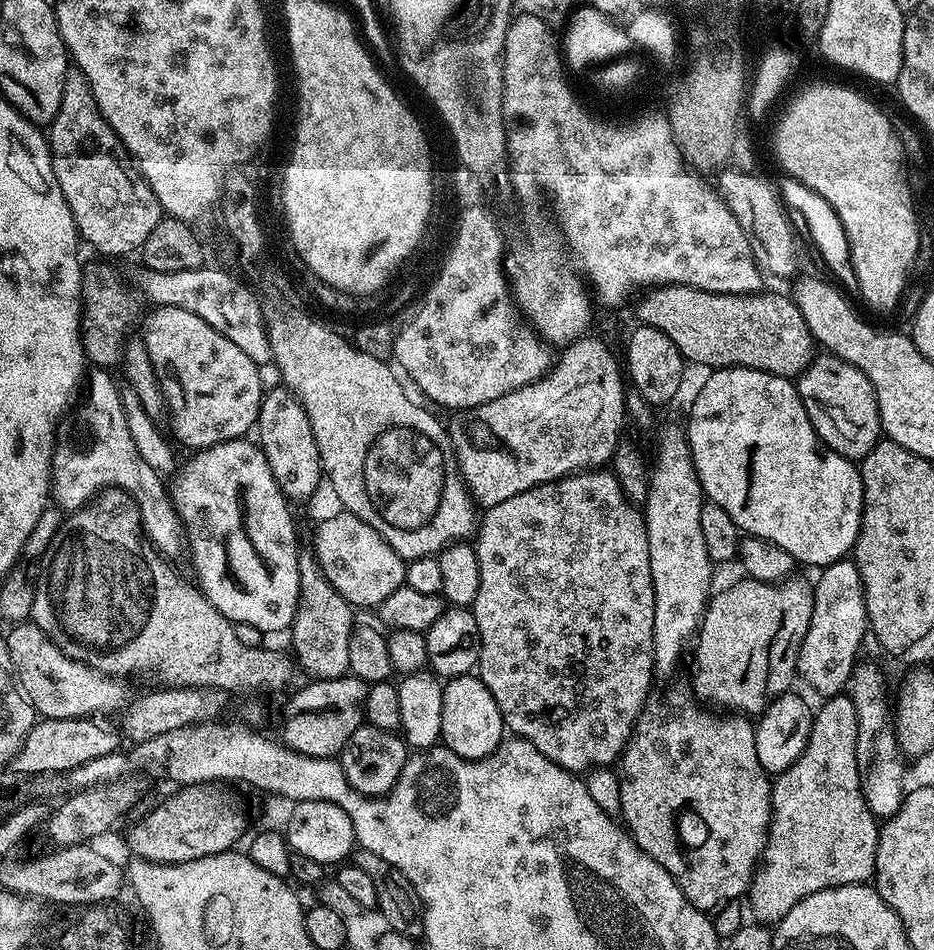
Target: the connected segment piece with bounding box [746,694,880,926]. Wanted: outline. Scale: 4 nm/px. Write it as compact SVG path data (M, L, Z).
M841 694L827 697L823 703L820 709L815 709L812 729L802 754L772 780L772 820L768 823L768 840L746 893L746 901L756 915L753 917L765 926L779 924L782 917L790 914L790 910L810 894L871 881L876 871L880 828L878 817L866 806L860 785L856 753L858 718L854 702L851 696Z

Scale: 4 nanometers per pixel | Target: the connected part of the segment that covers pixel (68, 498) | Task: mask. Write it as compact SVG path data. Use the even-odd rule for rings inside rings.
M93 367L86 376L88 389L79 393L80 401L78 396L71 411L59 421L56 443L52 446L51 499L61 513L71 514L85 507L101 490L120 488L136 499L140 523L146 526L152 547L161 554L176 552L179 548L181 551L186 540L169 489L162 476L152 470L135 449L123 414L120 388L107 374L103 367Z

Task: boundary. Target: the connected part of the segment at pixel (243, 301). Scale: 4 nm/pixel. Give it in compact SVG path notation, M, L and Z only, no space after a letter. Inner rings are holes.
M205 266L194 270L144 270L141 273L136 284L141 294L149 300L149 305L190 310L190 314L198 314L202 322L214 326L218 334L230 338L230 342L234 342L234 346L238 346L238 350L242 350L242 354L246 354L246 358L253 360L257 366L272 364L267 325L257 295L241 279L235 280L231 271L220 266Z

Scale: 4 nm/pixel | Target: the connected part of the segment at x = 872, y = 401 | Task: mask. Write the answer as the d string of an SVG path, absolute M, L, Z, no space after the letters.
M820 354L795 381L795 386L814 430L827 448L859 462L880 443L882 429L874 386L870 386L870 378L858 366L850 366L850 362L831 354Z

